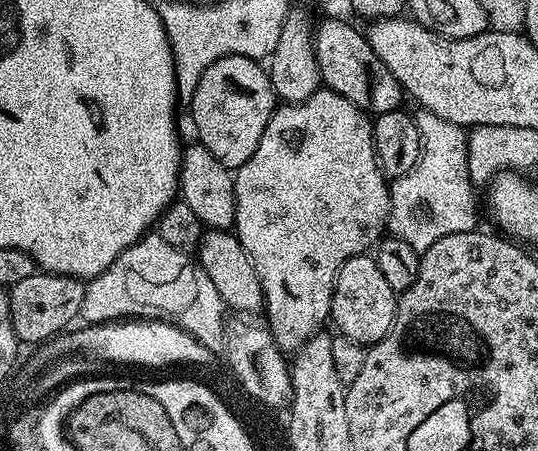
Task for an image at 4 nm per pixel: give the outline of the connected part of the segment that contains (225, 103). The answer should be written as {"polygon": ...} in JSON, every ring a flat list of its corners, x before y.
{"polygon":[[226,56,217,58,217,62,201,74,201,82,197,82,189,104,198,143,203,144,221,166,238,170,253,158,253,150,257,150,257,142,261,142,261,134,265,134,265,126,275,113,277,97,268,69,260,61]]}

